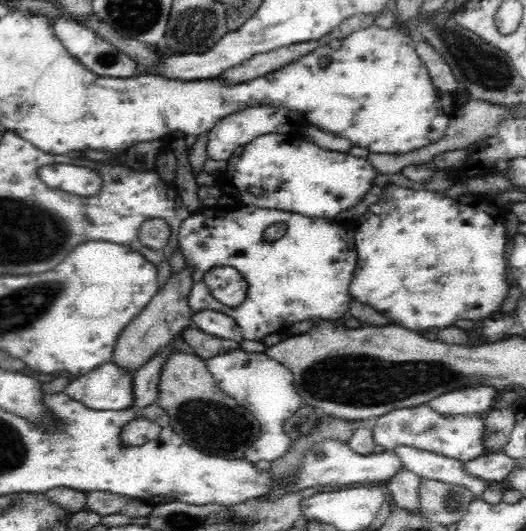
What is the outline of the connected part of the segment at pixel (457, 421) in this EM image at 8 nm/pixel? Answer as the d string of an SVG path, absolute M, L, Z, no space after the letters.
M419 404L416 407L396 408L386 415L377 416L372 421L372 433L369 436L374 444L384 448L384 451L395 452L398 447L408 447L468 462L485 453L480 438L484 431L482 419L484 413L471 416L443 416L432 410L428 404Z

